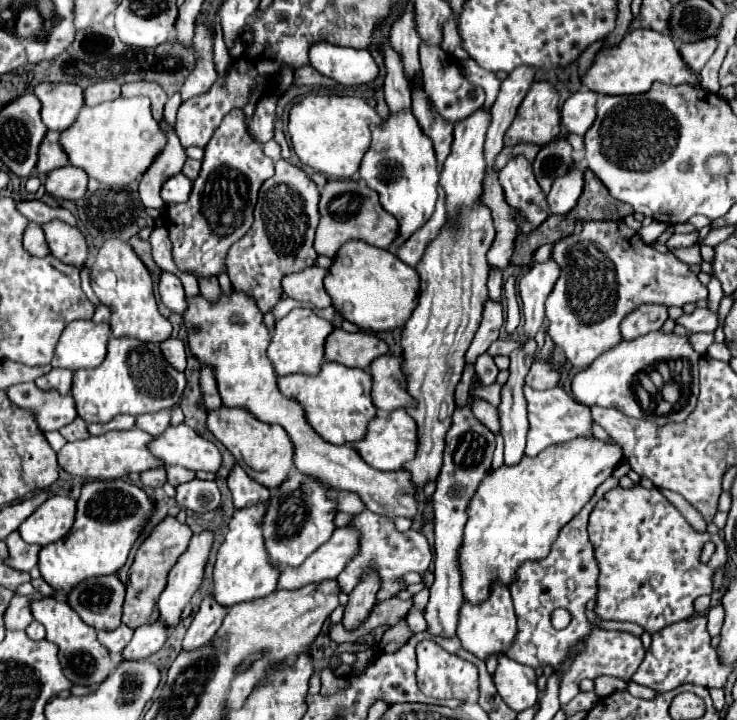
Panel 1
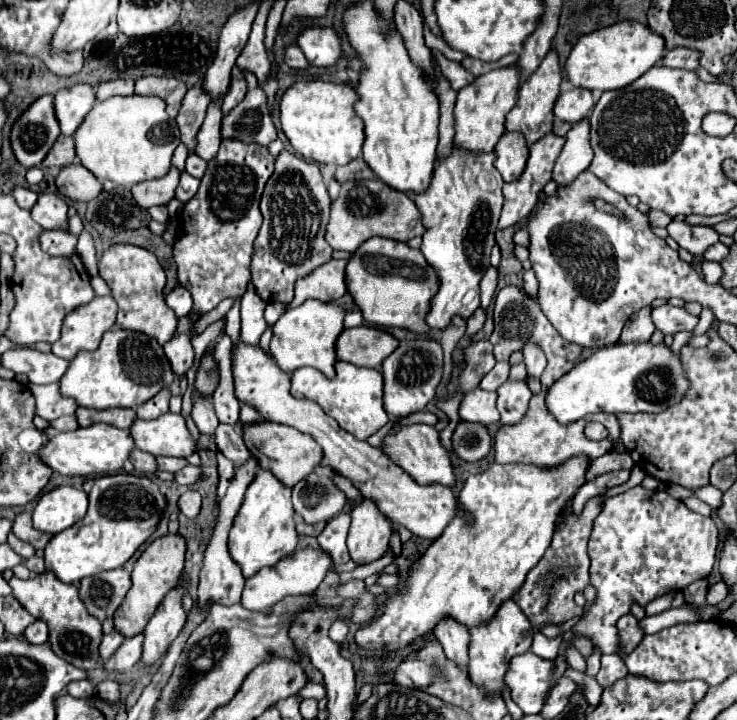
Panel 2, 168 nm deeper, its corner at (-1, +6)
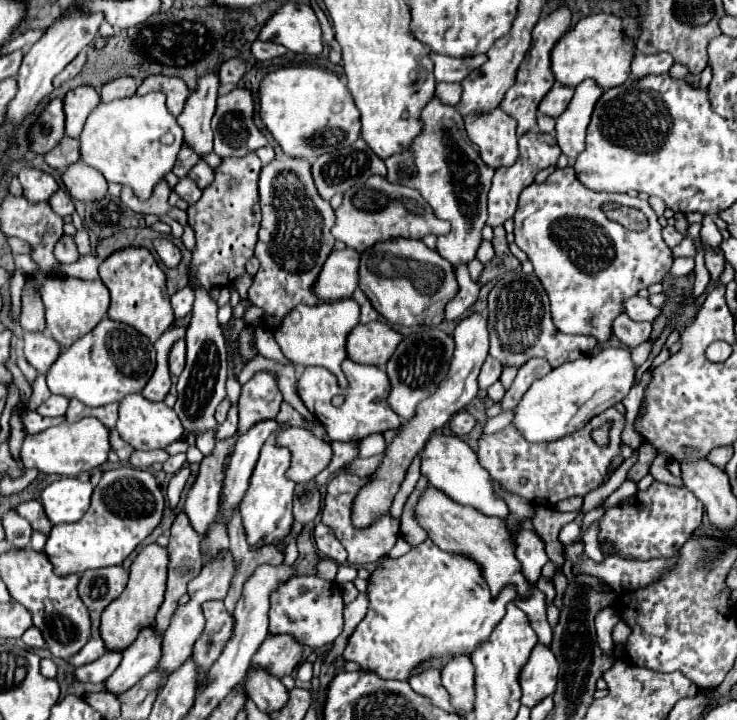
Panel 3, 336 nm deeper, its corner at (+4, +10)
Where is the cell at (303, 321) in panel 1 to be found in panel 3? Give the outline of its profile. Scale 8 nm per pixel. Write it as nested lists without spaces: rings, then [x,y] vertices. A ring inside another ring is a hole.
[[[351,298],[337,300],[337,302],[323,302],[315,306],[301,304],[293,308],[291,316],[285,318],[285,324],[277,328],[273,336],[289,360],[301,366],[327,368],[339,378],[341,386],[347,386],[347,380],[341,370],[341,362],[347,358],[347,348],[345,348],[347,336],[359,324],[359,314],[361,314],[361,306]]]

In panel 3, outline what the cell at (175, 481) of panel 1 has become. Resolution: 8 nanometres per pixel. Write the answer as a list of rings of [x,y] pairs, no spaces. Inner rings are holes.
[[[135,450],[129,456],[129,464],[133,468],[151,468],[155,462],[165,462],[169,454],[165,450]]]

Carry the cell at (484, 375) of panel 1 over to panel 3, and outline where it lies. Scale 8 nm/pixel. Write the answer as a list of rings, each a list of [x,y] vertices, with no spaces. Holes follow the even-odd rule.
[[[473,312],[473,314],[465,316],[457,324],[453,338],[455,338],[455,354],[453,354],[453,364],[449,368],[449,376],[439,384],[439,388],[433,396],[429,396],[425,402],[419,404],[417,416],[413,420],[409,420],[409,424],[401,424],[397,438],[387,448],[385,460],[373,474],[373,482],[369,482],[369,488],[363,488],[361,496],[357,496],[357,504],[353,508],[353,524],[357,524],[357,528],[365,528],[365,524],[369,524],[369,520],[373,520],[373,516],[377,516],[377,512],[385,512],[385,508],[391,508],[393,496],[397,494],[413,456],[423,450],[431,432],[435,432],[437,428],[443,428],[459,410],[463,410],[477,396],[477,392],[479,392],[477,376],[479,376],[479,370],[489,352],[487,316],[481,312]]]

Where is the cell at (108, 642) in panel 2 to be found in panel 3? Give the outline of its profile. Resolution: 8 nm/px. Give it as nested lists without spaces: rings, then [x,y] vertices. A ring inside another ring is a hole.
[[[99,638],[99,640],[89,640],[89,644],[85,644],[85,646],[83,646],[75,656],[71,656],[67,662],[77,668],[77,666],[83,666],[83,664],[89,664],[89,662],[101,658],[103,654],[105,654],[103,640],[101,640],[101,638]]]

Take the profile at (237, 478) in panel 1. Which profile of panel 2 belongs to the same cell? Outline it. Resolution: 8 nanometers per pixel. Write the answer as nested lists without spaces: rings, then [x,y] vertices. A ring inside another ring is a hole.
[[[220,424],[216,428],[216,444],[220,448],[220,452],[234,462],[234,468],[240,468],[242,464],[246,464],[246,460],[250,460],[250,450],[246,448],[238,426],[228,426],[228,424]]]

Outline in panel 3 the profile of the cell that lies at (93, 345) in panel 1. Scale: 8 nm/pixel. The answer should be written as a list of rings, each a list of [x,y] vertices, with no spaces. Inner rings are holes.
[[[47,276],[41,284],[41,300],[45,306],[47,330],[63,348],[85,336],[85,332],[91,332],[109,310],[109,290],[99,278],[81,280],[73,276]]]

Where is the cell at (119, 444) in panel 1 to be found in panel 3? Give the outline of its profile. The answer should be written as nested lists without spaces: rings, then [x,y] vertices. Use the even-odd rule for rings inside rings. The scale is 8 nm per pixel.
[[[83,418],[75,424],[61,422],[39,434],[27,434],[19,452],[19,460],[25,468],[37,468],[45,474],[77,476],[79,472],[93,470],[107,460],[109,454],[109,430],[93,418]]]

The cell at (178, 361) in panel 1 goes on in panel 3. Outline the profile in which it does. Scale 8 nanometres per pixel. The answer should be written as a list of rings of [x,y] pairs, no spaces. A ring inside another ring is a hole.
[[[179,340],[169,354],[169,368],[173,376],[179,376],[185,368],[185,340]]]

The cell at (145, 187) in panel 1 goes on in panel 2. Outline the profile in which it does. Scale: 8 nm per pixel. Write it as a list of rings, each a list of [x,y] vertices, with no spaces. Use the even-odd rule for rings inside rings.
[[[172,166],[168,170],[168,174],[164,174],[162,178],[134,184],[132,196],[142,208],[150,208],[150,206],[156,206],[156,204],[168,204],[174,198],[178,178],[180,178],[180,170],[176,166]]]

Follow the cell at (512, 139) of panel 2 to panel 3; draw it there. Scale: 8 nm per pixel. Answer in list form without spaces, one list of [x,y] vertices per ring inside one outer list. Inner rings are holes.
[[[501,108],[465,116],[465,130],[473,144],[479,146],[481,160],[491,168],[515,164],[519,156],[515,120]]]

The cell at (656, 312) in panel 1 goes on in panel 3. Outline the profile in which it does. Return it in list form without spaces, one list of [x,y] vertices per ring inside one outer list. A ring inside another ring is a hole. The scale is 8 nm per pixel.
[[[619,314],[613,322],[613,332],[615,336],[629,348],[635,348],[649,340],[651,336],[651,324],[649,322],[635,322],[625,314]]]

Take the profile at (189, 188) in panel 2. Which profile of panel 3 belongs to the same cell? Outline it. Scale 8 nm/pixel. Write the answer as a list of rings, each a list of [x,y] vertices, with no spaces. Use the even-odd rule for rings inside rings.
[[[183,178],[179,180],[179,184],[175,186],[175,192],[187,202],[187,204],[195,204],[201,198],[201,188],[197,188],[197,184],[193,184],[191,178]]]

